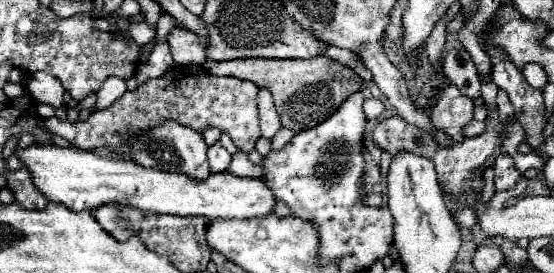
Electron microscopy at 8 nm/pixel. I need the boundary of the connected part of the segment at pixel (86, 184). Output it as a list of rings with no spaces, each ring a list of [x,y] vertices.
[[[30,145],[16,149],[24,169],[30,171],[32,183],[46,195],[48,201],[66,205],[72,211],[92,211],[104,203],[126,203],[146,213],[172,213],[172,215],[202,215],[208,219],[250,219],[272,215],[276,203],[274,193],[260,179],[236,177],[232,173],[212,173],[206,181],[194,181],[182,173],[164,173],[146,169],[124,157],[100,155],[74,147],[56,145]]]

